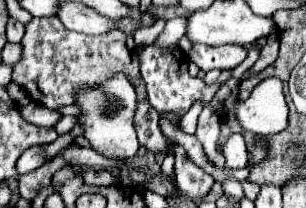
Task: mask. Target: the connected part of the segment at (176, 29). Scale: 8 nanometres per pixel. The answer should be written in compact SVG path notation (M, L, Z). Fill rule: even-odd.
M175 16L167 22L163 34L155 40L155 44L163 48L173 48L185 36L185 30L187 30L187 16Z

